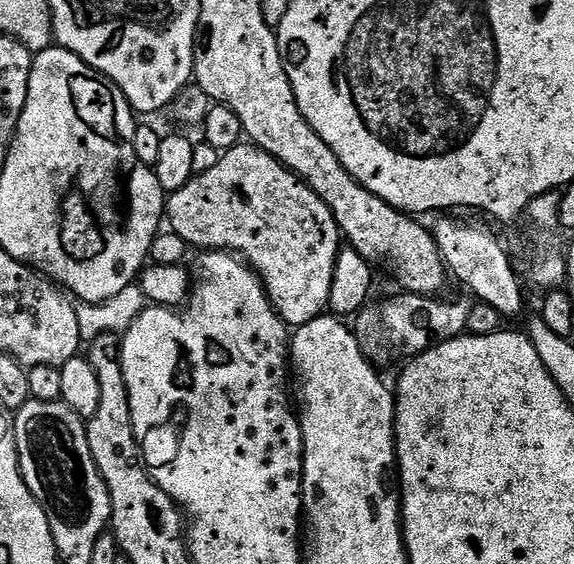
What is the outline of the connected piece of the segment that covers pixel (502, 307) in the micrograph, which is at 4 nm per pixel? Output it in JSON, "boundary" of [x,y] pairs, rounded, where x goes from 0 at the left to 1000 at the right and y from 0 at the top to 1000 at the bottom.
{"boundary":[[[772,381],[760,399],[754,399],[754,418],[765,450],[772,454],[772,466],[779,473],[780,486],[793,491],[808,505],[812,518],[819,521],[829,535],[843,534],[862,555],[871,555],[876,562],[897,562],[911,548],[911,520],[904,514],[904,491],[897,486],[897,477],[890,472],[890,456],[876,443],[876,434],[847,406],[841,399],[819,399],[814,392],[798,392],[798,383]]]}

